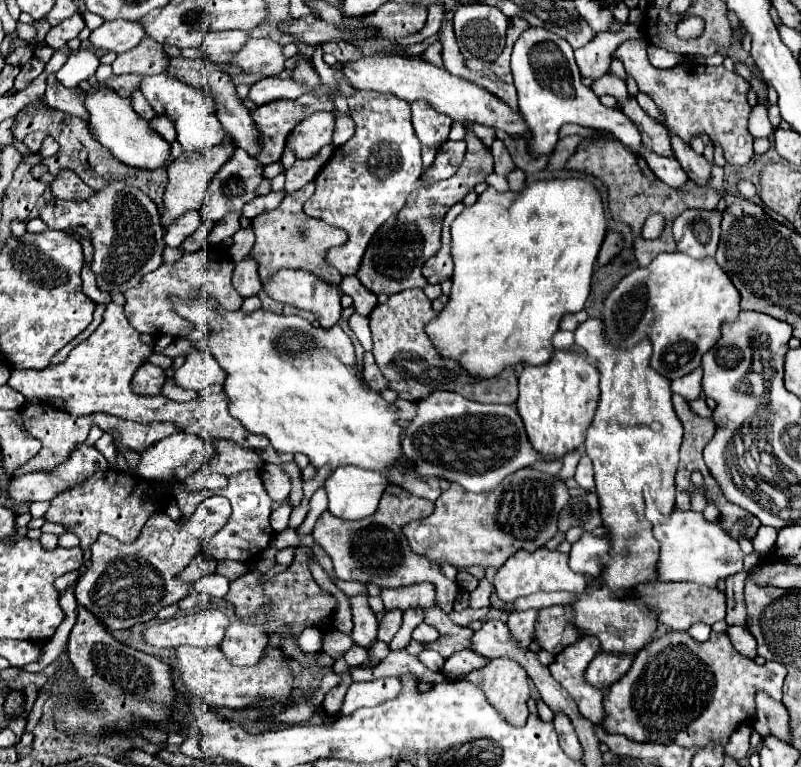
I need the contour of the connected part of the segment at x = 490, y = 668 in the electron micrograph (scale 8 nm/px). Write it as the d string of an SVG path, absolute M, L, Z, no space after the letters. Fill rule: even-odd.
M498 657L488 661L482 669L466 675L470 683L476 683L486 699L494 703L496 711L516 727L526 725L528 707L526 699L530 697L528 675L520 665L508 657ZM484 671L484 675L482 675ZM484 677L484 679L482 679Z

